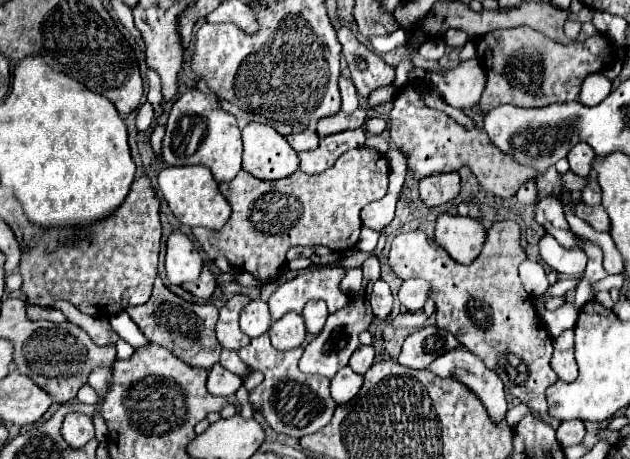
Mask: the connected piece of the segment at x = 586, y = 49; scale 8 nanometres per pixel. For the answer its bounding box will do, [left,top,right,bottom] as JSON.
[477,25,611,111]

